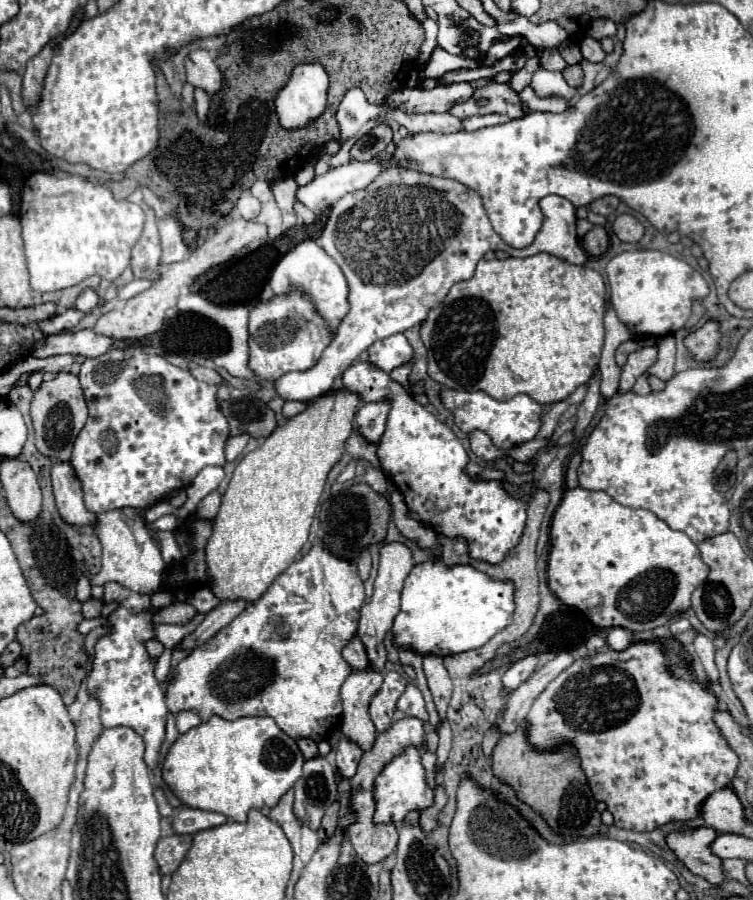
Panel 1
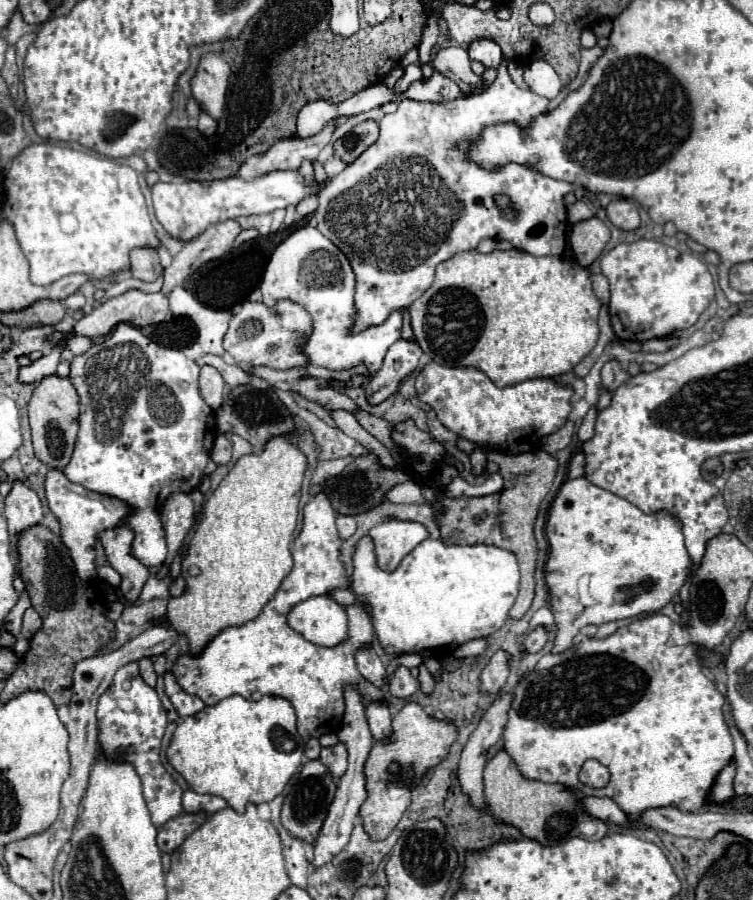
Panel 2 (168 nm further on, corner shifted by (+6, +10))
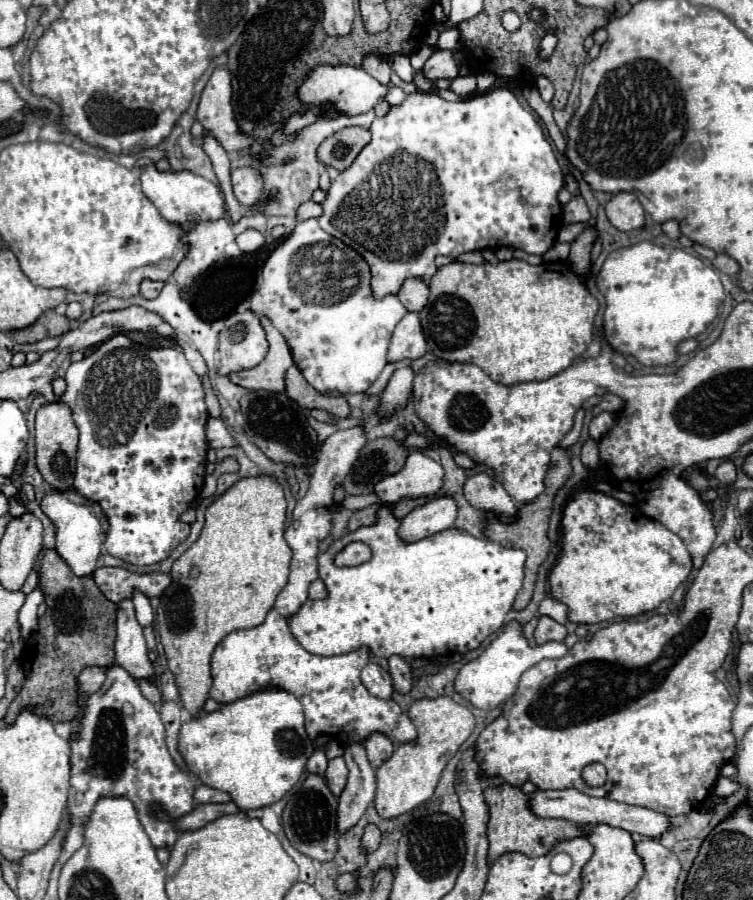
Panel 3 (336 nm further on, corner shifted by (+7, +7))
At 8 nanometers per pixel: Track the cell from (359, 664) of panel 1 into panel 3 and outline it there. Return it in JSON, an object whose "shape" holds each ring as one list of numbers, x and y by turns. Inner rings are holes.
{"shape":[[368,664,362,670,362,684,368,688,370,694,374,694,374,696,378,696,382,700,390,700,392,698,392,692,394,692,392,678,378,664]]}

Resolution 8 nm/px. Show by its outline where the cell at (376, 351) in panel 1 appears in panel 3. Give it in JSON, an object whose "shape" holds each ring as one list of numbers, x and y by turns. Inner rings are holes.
{"shape":[[308,218,308,220,302,220,296,224,296,228,288,234,288,238,270,254,270,258,266,260,264,268,262,268,262,276,256,284,256,290,252,294,252,312,258,314,258,316,266,316,272,320,272,324,280,330,280,334,286,338,290,350,292,350,292,356,294,356,294,362,296,366,300,368,302,376,306,378,306,382,318,390,318,392,340,392,340,394,356,394,356,392,366,392,368,386,380,376,380,372,384,370,386,366,386,354,388,354,388,344,390,344,390,338,392,338,392,332,396,328,396,324,404,318,404,314,408,312,402,302,398,300,398,296,384,296,384,300,376,300,372,296,372,290,370,290,370,274,368,274,368,264,366,260,352,248,348,248,342,240,336,240,334,236,330,236,328,232,324,232,320,226,318,226,318,220,316,218]]}

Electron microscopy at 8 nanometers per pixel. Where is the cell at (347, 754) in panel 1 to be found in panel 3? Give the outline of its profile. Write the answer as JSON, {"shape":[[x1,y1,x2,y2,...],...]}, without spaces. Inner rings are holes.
{"shape":[[334,758,330,760,328,764,328,770,326,770,326,782,328,782,328,788,332,790,332,794,338,798,346,786,346,780,348,780,348,768,344,764,342,758]]}

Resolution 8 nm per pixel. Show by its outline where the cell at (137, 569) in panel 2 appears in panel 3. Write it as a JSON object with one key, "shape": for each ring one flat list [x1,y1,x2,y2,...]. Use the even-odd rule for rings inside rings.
{"shape":[[122,600,118,604,114,650,116,650,116,664,122,666,134,680,154,682,154,664,148,658,146,640,134,616,132,600]]}

